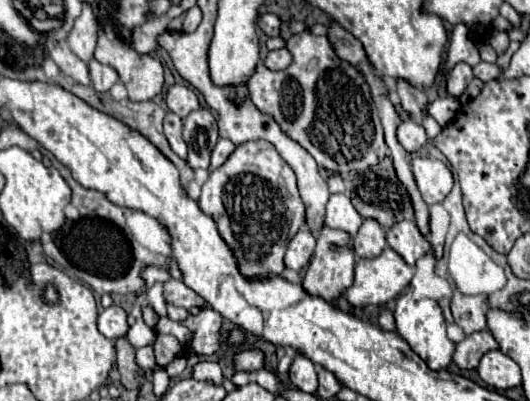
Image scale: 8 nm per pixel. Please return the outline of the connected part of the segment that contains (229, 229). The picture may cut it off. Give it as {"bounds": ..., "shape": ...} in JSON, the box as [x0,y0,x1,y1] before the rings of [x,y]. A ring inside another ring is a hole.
{"bounds":[199,139,305,277],"shape":[[[263,139],[241,143],[221,167],[211,171],[203,185],[199,207],[215,217],[217,229],[231,245],[245,277],[281,273],[285,269],[283,253],[287,243],[305,223],[305,205],[297,191],[295,173],[279,157],[277,149]]]}

